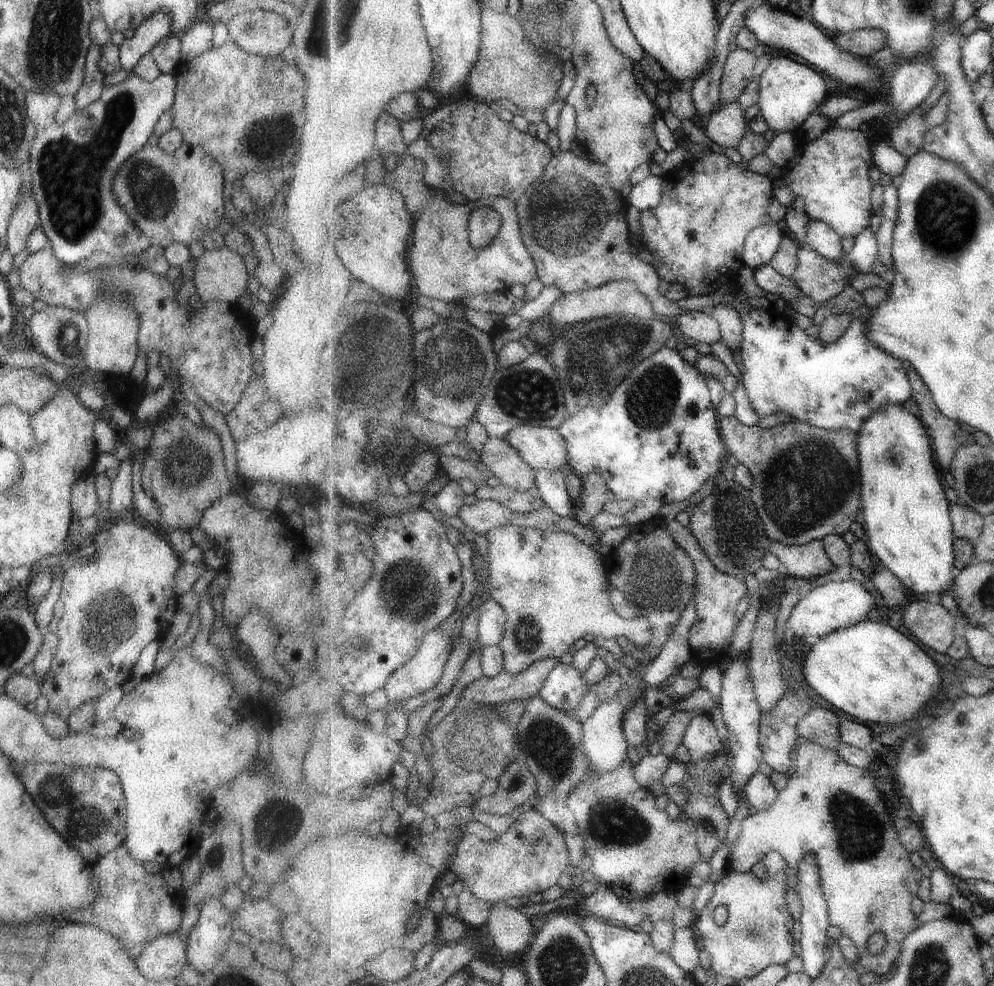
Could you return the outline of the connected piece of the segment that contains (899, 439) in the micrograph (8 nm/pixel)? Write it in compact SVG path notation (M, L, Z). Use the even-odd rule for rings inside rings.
M887 404L883 412L867 419L859 436L859 460L861 460L861 477L863 478L862 510L863 529L866 542L875 557L891 570L903 582L908 593L935 593L942 596L955 588L957 569L955 567L954 522L950 509L951 503L945 496L945 490L939 480L936 460L933 460L932 444L922 421L911 414L905 406Z

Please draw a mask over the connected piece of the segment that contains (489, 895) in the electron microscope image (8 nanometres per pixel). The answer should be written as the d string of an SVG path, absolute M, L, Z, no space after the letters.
M534 808L519 815L509 832L492 842L466 833L458 844L456 870L452 870L456 878L463 880L464 886L475 898L491 904L511 898L525 901L531 894L541 895L557 885L563 875L572 873L564 835Z

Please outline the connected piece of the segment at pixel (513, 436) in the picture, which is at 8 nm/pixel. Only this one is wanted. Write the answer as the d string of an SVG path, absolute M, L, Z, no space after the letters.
M521 426L509 432L507 442L521 456L521 459L529 464L536 472L540 469L558 470L570 463L570 455L567 449L567 440L557 428Z

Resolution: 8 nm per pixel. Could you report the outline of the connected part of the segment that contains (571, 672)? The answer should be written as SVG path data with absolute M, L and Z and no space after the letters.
M560 663L547 678L546 684L540 691L539 697L545 700L547 704L551 704L554 708L563 711L574 710L577 712L578 708L583 701L583 698L590 692L592 688L591 684L585 682L583 674L572 666L572 664L562 664Z

